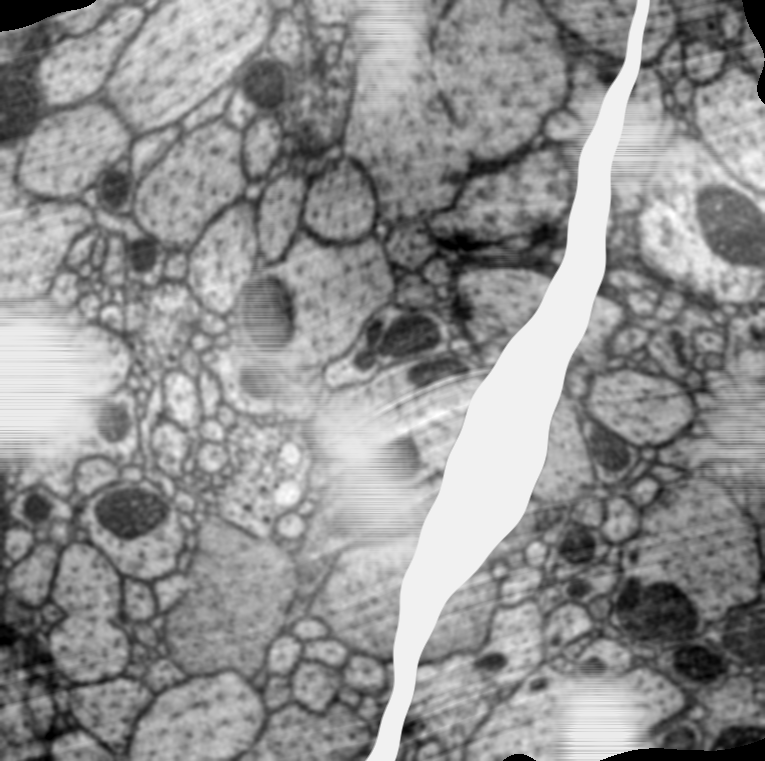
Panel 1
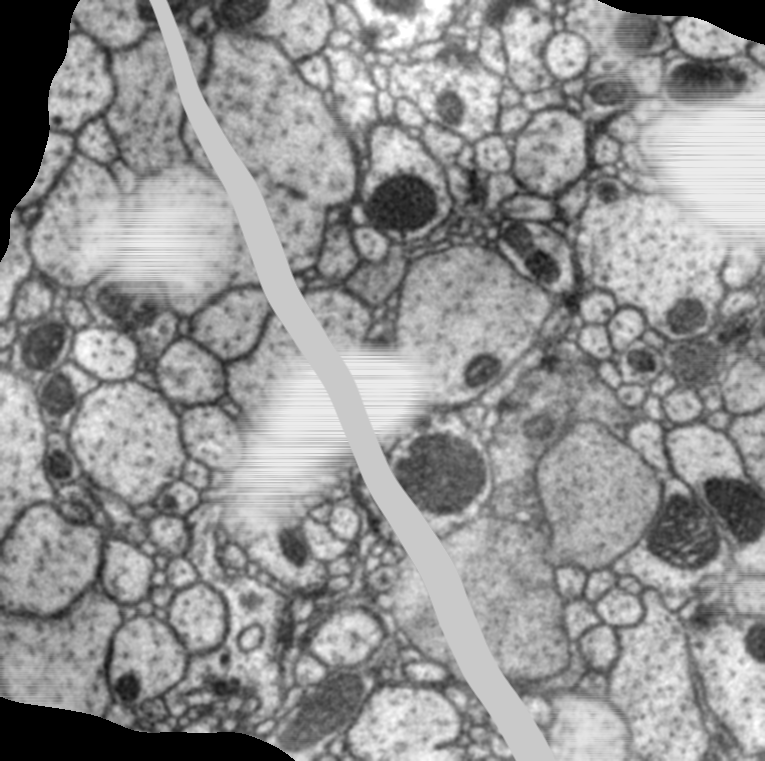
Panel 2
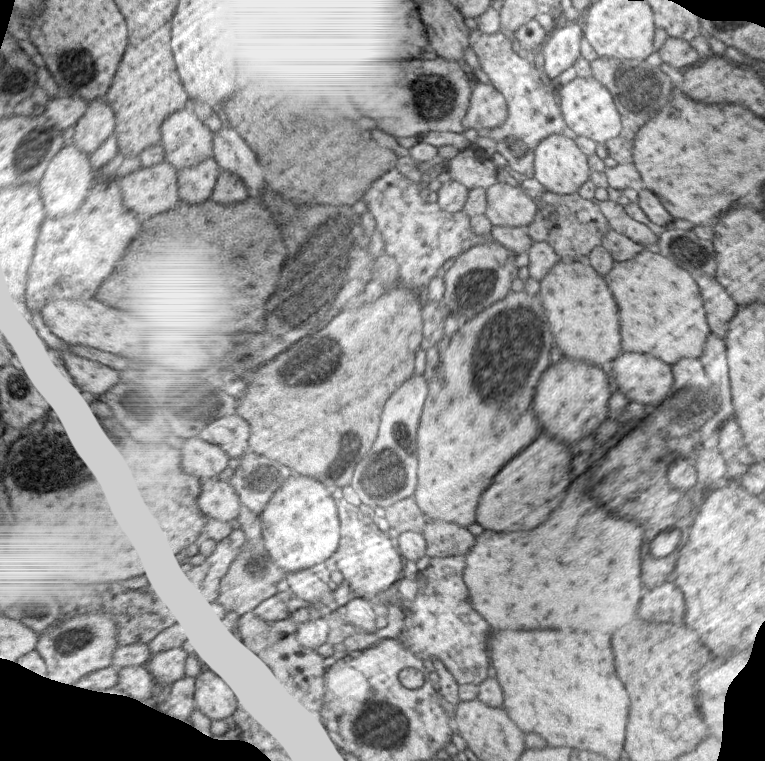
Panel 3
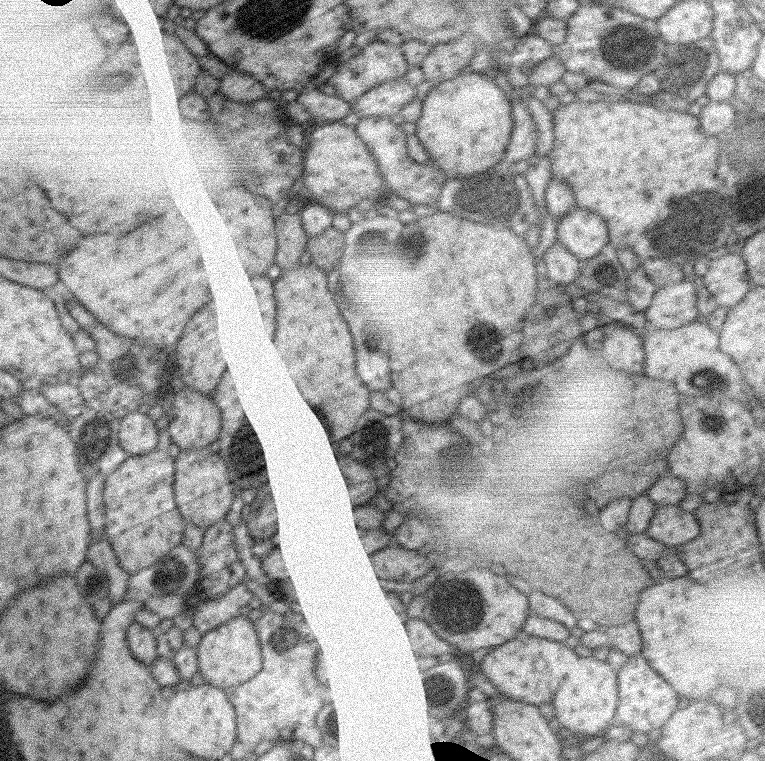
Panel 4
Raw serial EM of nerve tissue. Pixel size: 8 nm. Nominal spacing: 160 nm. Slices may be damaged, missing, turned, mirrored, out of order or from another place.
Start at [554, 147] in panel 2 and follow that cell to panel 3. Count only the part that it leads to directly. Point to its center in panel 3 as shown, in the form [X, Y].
[301, 523]

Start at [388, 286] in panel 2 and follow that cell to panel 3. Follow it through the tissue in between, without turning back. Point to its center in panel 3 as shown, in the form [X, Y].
[408, 515]

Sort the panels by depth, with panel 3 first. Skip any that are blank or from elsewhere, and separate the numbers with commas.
3, 1, 4, 2

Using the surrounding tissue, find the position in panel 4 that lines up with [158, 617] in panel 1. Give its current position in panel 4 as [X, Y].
[567, 623]

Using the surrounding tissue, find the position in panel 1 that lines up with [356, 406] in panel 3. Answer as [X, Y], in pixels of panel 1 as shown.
[391, 404]

